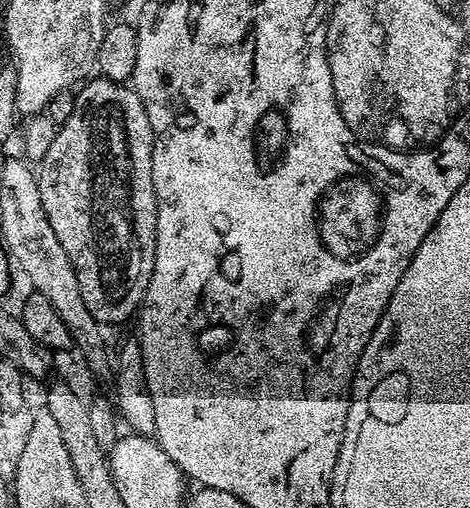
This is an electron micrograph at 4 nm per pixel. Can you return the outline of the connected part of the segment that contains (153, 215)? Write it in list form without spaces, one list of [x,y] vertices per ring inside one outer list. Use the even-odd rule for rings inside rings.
[[[87,79],[77,89],[72,118],[57,129],[52,146],[37,165],[36,175],[48,223],[75,268],[84,305],[92,318],[107,326],[122,324],[141,309],[154,269],[158,203],[152,186],[154,135],[144,102],[125,83],[97,79]]]

